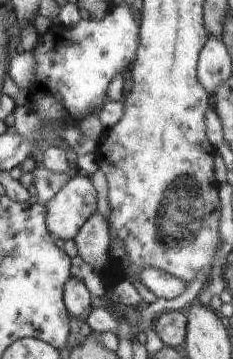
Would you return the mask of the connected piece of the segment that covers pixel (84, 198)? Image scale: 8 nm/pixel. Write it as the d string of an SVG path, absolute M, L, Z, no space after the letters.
M86 173L71 177L46 204L47 228L62 240L74 240L97 208L97 190Z

